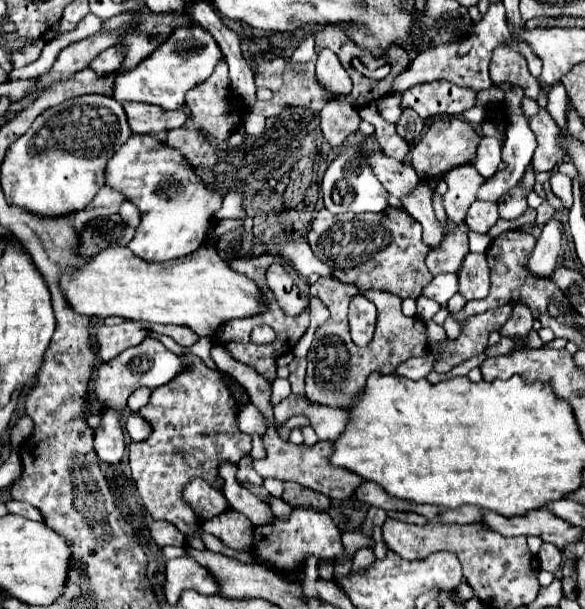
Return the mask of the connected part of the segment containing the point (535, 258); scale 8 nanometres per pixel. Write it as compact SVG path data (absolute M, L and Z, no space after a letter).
M551 219L537 239L537 247L529 257L529 269L535 271L535 275L551 275L555 269L557 255L561 251L561 223L557 219Z

